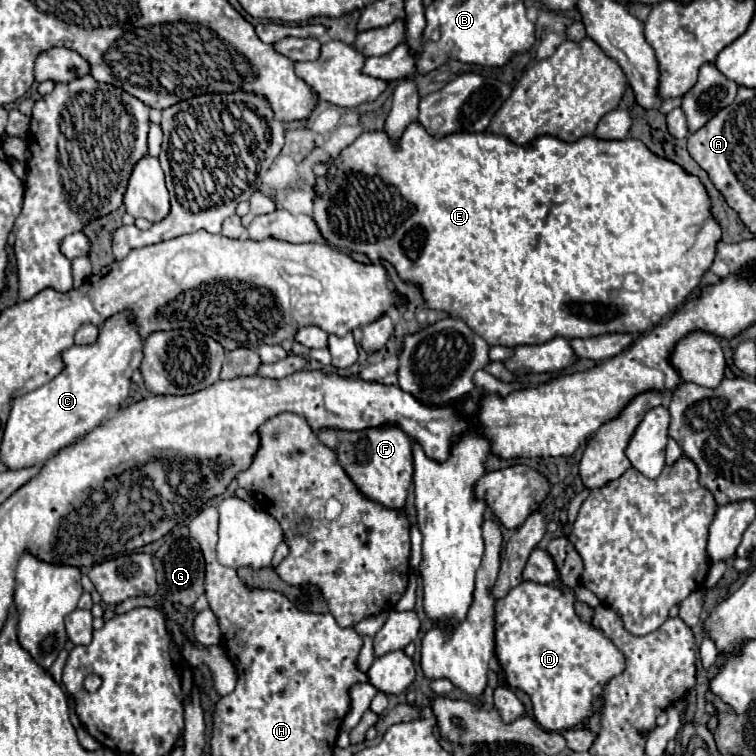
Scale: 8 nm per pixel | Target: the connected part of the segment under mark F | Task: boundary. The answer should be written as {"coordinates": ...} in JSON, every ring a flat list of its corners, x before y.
{"coordinates":[[383,424,359,432,319,428,317,436,325,446,339,452,345,472,351,476,351,480,365,496,389,508,403,508,407,488,413,480,413,460,411,460,411,438,397,424]]}

